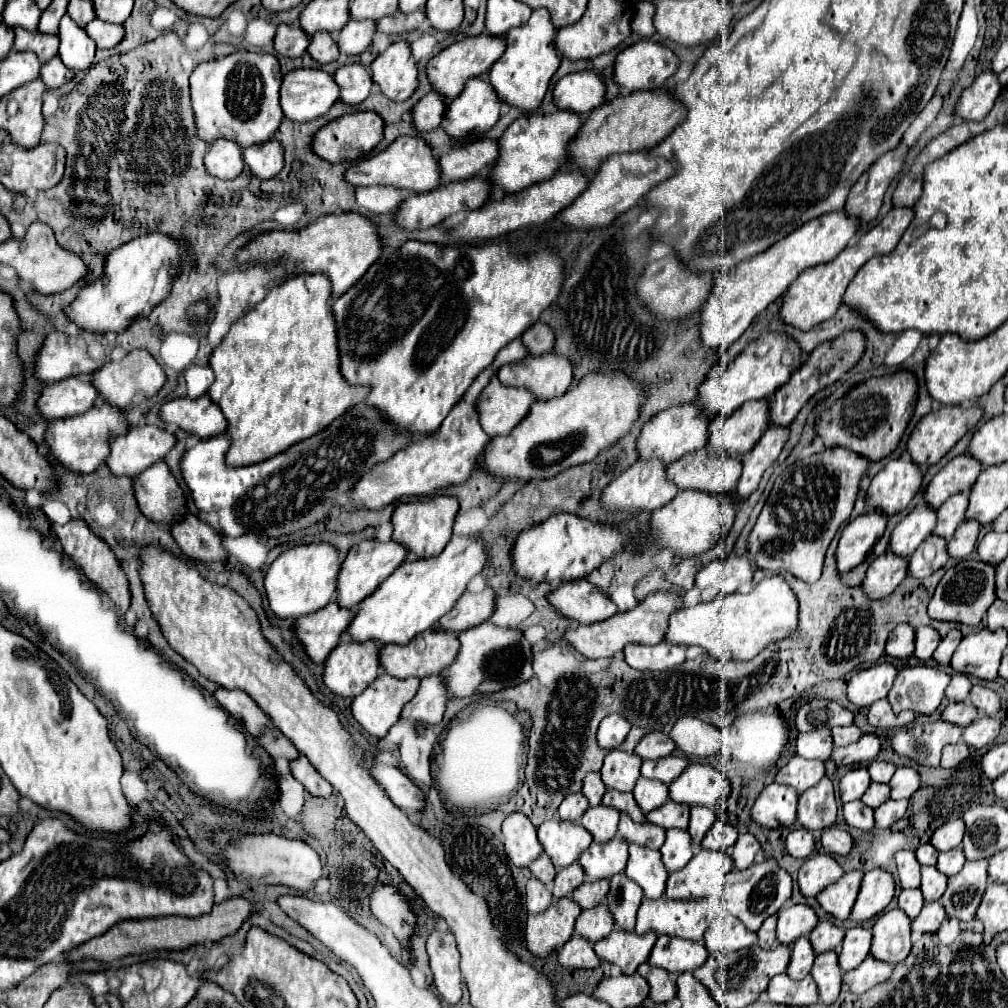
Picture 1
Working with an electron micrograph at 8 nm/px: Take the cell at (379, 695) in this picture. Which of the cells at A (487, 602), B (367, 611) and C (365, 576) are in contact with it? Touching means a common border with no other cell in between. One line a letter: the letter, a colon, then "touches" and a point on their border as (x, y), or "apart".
A: apart
B: apart
C: apart

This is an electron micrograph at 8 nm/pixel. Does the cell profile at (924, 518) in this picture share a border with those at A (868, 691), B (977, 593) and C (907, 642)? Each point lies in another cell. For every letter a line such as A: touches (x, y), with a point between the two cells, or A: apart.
A: apart
B: apart
C: apart

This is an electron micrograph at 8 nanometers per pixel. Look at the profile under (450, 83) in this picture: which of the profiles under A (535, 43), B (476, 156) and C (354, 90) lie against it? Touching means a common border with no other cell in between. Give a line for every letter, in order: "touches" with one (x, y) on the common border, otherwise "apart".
A: touches (498, 58)
B: apart
C: apart

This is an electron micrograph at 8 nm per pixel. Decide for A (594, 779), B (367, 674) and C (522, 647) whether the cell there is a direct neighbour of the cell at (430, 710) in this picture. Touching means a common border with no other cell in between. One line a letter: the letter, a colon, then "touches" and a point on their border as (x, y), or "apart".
A: apart
B: apart
C: touches (445, 685)

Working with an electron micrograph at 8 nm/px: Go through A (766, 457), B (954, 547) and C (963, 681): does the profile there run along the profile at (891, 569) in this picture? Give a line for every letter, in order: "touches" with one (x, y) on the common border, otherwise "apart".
A: apart
B: apart
C: apart

